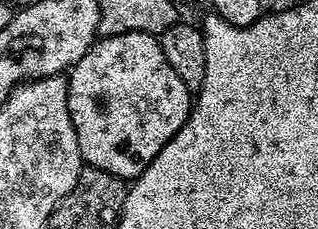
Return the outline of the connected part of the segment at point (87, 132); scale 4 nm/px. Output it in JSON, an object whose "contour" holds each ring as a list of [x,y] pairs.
{"contour":[[[125,32],[118,34],[112,38],[100,37],[94,46],[89,47],[85,52],[85,56],[81,56],[81,60],[77,60],[77,64],[72,66],[66,75],[67,80],[67,107],[69,108],[69,116],[73,120],[73,128],[77,132],[77,144],[81,148],[81,156],[87,166],[96,166],[105,172],[109,172],[113,176],[124,180],[134,180],[142,174],[143,169],[161,152],[161,148],[165,148],[165,144],[174,136],[179,129],[187,122],[187,117],[191,114],[193,105],[192,91],[187,89],[187,85],[181,80],[181,76],[177,76],[177,72],[173,72],[173,68],[169,68],[169,60],[165,60],[165,52],[161,48],[158,37],[154,34],[146,34],[145,32]]]}

